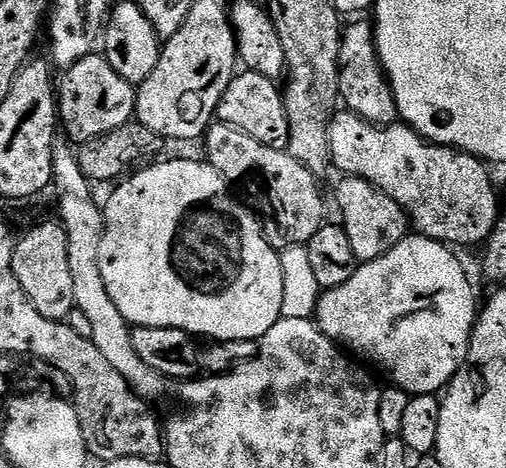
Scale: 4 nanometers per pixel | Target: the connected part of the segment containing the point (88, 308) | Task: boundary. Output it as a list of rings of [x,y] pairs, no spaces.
[[[55,144],[52,155],[53,192],[58,192],[58,213],[60,224],[68,235],[68,263],[72,270],[72,287],[76,290],[74,308],[86,320],[85,328],[92,343],[100,350],[100,355],[108,359],[108,364],[124,375],[128,387],[138,397],[148,403],[155,403],[166,393],[168,378],[160,371],[148,367],[140,355],[136,355],[132,326],[120,315],[116,303],[108,295],[108,287],[100,275],[100,247],[106,230],[106,219],[103,210],[94,202],[91,181],[80,171],[77,152],[69,144]]]

